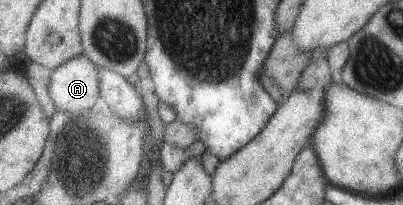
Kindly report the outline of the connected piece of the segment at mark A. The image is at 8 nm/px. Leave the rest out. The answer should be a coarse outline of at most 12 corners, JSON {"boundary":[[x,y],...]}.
{"boundary":[[86,54],[54,70],[57,110],[102,108],[100,67]]}

